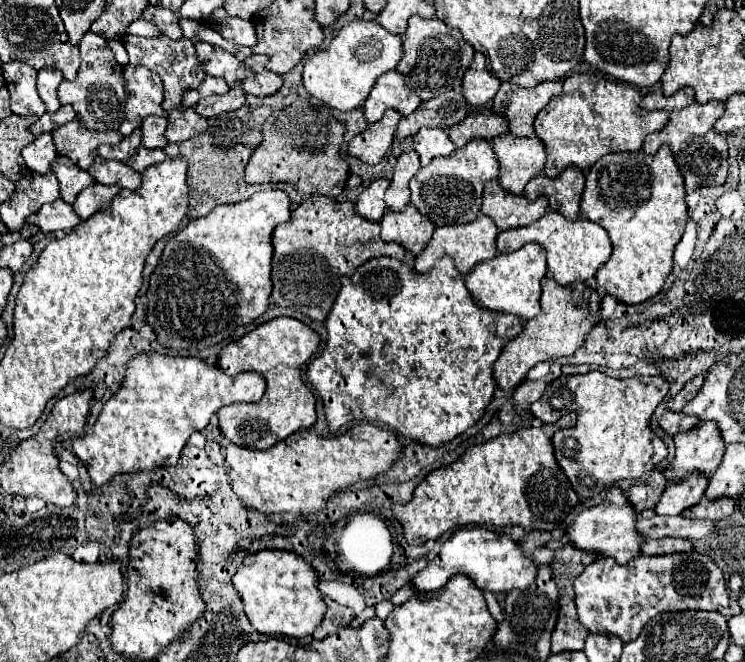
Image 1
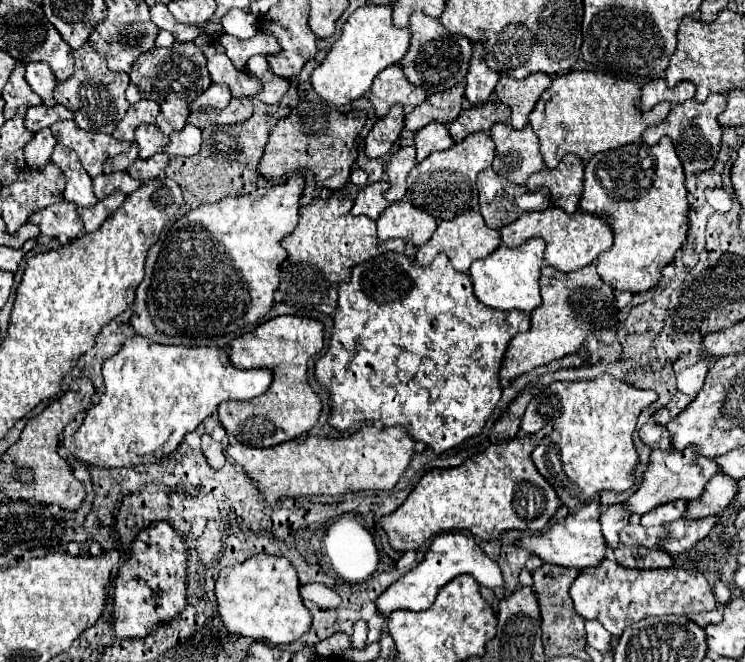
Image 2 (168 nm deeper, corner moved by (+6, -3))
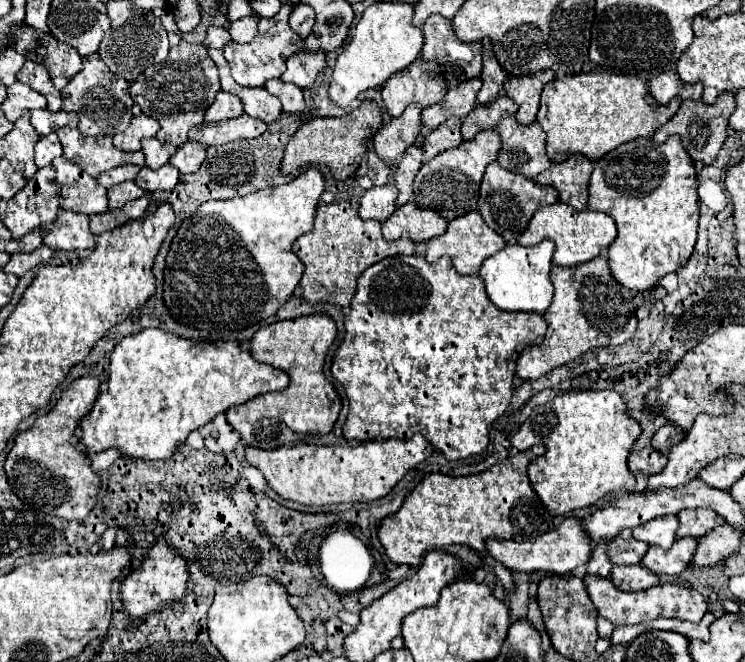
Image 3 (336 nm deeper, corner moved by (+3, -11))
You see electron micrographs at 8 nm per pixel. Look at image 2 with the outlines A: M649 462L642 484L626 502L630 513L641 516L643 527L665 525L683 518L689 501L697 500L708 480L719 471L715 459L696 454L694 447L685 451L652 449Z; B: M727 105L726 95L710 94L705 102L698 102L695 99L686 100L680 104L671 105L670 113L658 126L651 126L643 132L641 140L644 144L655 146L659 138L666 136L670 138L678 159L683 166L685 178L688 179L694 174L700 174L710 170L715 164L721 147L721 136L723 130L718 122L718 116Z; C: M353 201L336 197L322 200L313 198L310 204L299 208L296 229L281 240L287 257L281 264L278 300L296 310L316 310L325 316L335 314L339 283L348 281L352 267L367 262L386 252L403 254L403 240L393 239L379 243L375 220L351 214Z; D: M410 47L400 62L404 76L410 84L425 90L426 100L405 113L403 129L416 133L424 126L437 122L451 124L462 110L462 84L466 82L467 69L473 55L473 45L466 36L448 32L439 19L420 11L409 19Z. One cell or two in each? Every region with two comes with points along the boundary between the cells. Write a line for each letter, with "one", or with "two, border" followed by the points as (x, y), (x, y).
A: two, border (689, 500), (684, 498), (674, 499), (671, 502), (665, 502), (646, 511), (641, 516)
B: one
C: one
D: two, border (459, 84), (455, 83), (449, 88), (427, 95)

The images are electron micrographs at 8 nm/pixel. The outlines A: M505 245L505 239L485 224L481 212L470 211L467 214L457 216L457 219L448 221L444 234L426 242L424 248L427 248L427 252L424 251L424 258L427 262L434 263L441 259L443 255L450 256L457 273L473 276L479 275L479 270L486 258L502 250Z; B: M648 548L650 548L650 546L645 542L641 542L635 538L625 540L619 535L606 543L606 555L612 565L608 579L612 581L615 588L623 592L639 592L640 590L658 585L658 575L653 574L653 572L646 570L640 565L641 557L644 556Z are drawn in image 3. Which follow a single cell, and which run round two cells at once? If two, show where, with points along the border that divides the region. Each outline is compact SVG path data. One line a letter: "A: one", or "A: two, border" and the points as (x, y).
A: one
B: two, border (639, 564), (625, 565), (612, 565)

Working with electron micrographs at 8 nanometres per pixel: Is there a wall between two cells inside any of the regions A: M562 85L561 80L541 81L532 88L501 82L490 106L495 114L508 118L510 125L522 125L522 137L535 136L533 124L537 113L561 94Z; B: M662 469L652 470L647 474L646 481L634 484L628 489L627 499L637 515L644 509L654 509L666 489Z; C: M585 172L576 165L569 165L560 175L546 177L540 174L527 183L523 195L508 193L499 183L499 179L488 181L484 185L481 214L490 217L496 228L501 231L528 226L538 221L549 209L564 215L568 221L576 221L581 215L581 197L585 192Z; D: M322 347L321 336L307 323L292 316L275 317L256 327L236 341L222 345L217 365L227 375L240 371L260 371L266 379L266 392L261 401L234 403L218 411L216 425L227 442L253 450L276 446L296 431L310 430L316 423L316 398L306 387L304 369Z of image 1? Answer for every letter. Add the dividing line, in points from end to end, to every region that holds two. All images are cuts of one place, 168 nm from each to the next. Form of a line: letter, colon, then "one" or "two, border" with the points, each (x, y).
A: one
B: one
C: two, border (523, 195), (529, 200), (534, 200), (541, 194), (545, 195), (550, 208)
D: one

